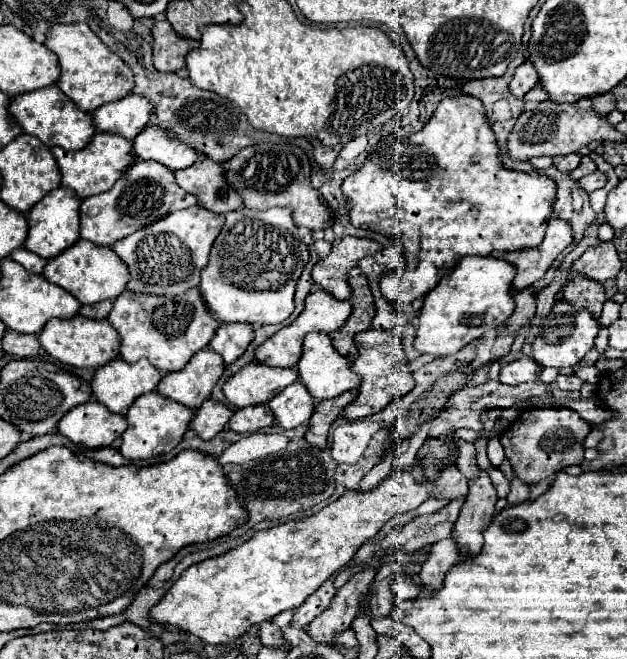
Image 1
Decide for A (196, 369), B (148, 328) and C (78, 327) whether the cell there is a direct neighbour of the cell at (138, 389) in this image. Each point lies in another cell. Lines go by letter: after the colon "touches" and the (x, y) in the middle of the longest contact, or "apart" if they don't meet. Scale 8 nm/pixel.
A: touches (160, 381)
B: touches (147, 361)
C: touches (107, 362)

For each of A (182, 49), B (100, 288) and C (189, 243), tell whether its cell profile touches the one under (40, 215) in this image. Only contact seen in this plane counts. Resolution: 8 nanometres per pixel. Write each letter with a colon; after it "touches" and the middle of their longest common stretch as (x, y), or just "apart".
A: apart
B: touches (64, 250)
C: apart

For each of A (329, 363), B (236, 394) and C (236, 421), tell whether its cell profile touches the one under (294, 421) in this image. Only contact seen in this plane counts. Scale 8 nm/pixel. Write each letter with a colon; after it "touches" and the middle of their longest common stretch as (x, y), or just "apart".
A: touches (308, 389)
B: touches (282, 390)
C: touches (272, 412)

